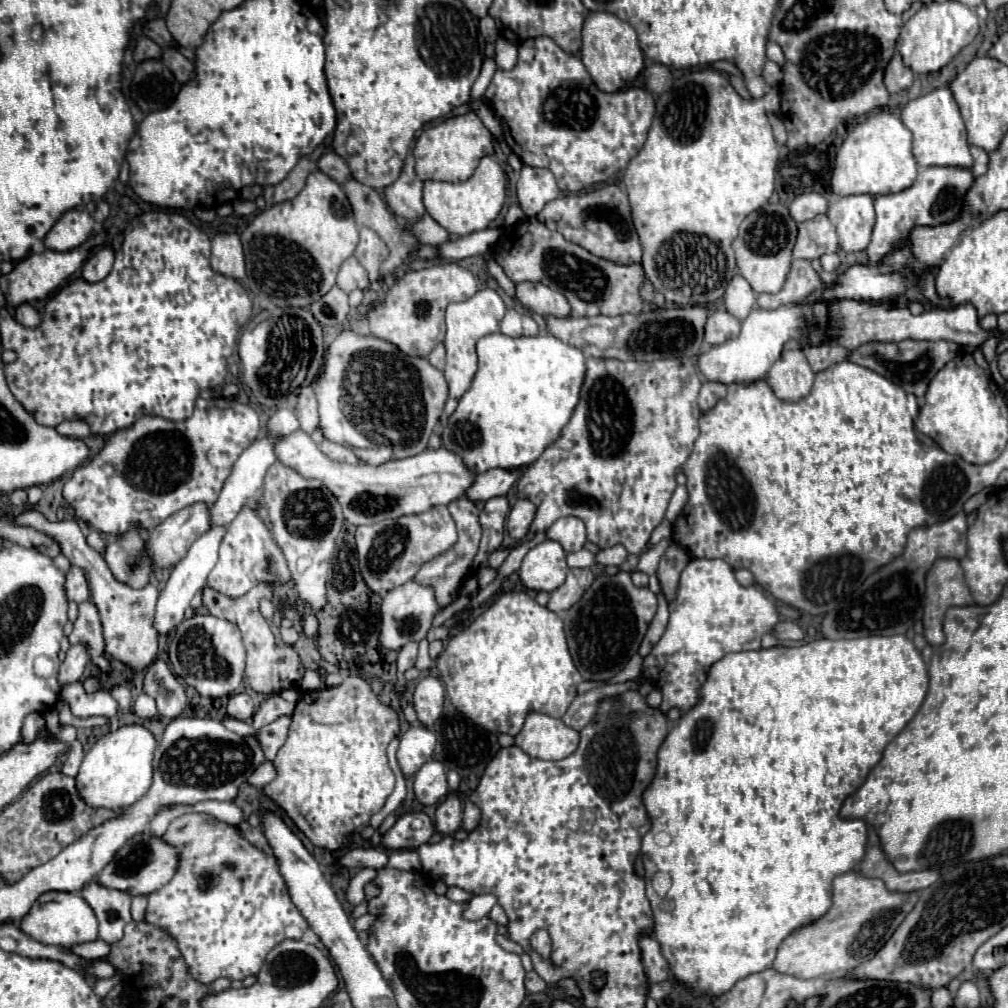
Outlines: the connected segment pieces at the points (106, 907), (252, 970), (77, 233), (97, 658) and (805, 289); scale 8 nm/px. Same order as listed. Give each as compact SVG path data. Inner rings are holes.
M93 878L93 882L89 882L89 886L85 886L85 890L81 890L79 894L97 916L99 938L107 944L121 940L125 924L131 922L129 904L133 896L123 890L109 890L101 886L97 878Z
M185 814L169 824L163 840L179 850L181 860L175 878L163 888L149 894L145 920L167 930L177 940L189 972L197 982L211 984L221 976L229 980L257 976L265 962L265 956L269 954L269 950L273 950L273 946L281 944L285 938L301 940L301 936L309 928L307 920L289 898L287 886L279 874L277 860L251 846L235 826L207 814Z
M67 210L43 238L45 246L57 252L67 252L81 246L93 232L93 218L85 210Z
M85 600L79 604L79 616L73 622L73 632L69 636L69 642L71 644L77 644L77 642L89 644L89 654L91 654L93 662L97 664L97 668L101 672L111 670L109 662L103 658L105 642L103 642L103 632L101 632L101 620L99 620L99 612L91 600Z
M795 260L783 290L777 294L759 294L757 304L765 310L779 308L789 302L801 302L819 288L821 288L821 280L819 280L819 274L813 270L811 262L809 260Z

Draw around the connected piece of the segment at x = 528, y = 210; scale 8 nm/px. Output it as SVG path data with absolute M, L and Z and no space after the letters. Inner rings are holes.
M533 166L521 168L517 198L527 216L537 216L549 200L555 200L555 196L559 196L559 188L549 170Z

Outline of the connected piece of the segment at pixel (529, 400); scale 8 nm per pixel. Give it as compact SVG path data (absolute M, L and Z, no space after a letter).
M495 332L483 336L477 342L477 356L479 370L471 388L463 394L457 410L451 414L447 426L441 432L443 446L463 456L465 464L475 472L485 472L489 468L511 470L523 464L533 464L541 456L545 446L557 440L561 428L569 422L579 402L579 390L585 376L585 354L551 334L511 338Z

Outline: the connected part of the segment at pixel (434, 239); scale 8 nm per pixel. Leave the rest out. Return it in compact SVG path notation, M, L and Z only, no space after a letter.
M425 214L421 220L413 222L411 230L417 234L417 238L419 238L423 244L433 244L433 246L437 246L437 244L449 242L449 238L451 238L449 232L447 232L443 226L439 226L429 214Z

